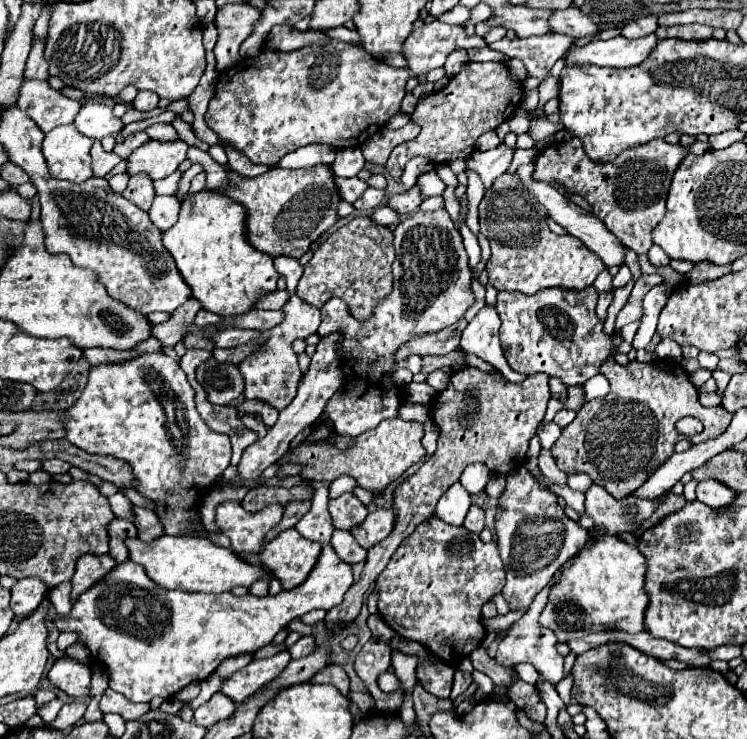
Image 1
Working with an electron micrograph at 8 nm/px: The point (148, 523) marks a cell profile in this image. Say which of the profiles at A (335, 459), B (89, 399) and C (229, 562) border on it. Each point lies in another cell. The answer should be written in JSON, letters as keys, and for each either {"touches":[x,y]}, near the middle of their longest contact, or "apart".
{"A":"apart","B":{"touches":[163,526]},"C":{"touches":[151,541]}}

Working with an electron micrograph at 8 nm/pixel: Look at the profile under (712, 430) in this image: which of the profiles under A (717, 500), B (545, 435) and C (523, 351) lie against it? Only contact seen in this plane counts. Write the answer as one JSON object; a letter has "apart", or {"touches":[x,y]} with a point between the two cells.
{"A":"apart","B":{"touches":[557,439]},"C":{"touches":[603,363]}}

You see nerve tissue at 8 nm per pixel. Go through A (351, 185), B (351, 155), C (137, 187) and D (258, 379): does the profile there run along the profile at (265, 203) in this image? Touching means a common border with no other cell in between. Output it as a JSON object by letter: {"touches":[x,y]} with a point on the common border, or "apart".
{"A":{"touches":[338,188]},"B":{"touches":[332,171]},"C":"apart","D":{"touches":[287,255]}}

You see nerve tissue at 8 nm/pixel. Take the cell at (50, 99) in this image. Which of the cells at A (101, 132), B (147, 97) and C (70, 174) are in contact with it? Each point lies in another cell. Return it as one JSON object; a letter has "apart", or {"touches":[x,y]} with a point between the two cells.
{"A":{"touches":[77,113]},"B":"apart","C":{"touches":[59,125]}}

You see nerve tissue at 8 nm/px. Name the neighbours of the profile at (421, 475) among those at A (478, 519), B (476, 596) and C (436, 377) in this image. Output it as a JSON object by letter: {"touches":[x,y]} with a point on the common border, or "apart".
{"A":"apart","B":{"touches":[396,549]},"C":{"touches":[447,385]}}

